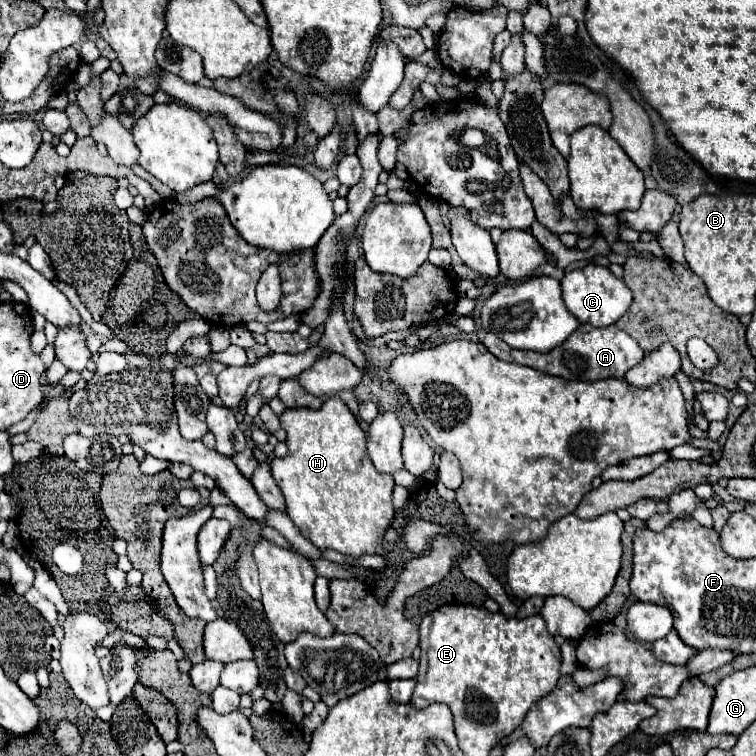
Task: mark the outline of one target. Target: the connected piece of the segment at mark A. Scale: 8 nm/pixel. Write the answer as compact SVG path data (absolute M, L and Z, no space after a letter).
M580 324L578 332L574 332L560 348L554 348L548 354L538 352L526 352L526 350L514 350L506 342L498 340L492 332L478 330L480 342L500 360L514 362L522 366L530 366L534 370L540 370L544 374L560 376L566 380L582 380L582 382L594 382L604 378L624 378L624 374L640 364L644 360L644 350L620 328L606 326L606 328L594 328L590 324Z

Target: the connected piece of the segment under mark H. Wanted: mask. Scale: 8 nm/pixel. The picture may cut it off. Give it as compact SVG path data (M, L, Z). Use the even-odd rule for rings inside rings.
M334 396L328 398L318 410L294 408L282 414L282 428L288 434L288 454L272 460L272 476L286 500L286 512L300 532L320 550L336 550L348 558L360 558L364 554L376 554L382 544L384 532L394 520L392 510L392 488L394 480L390 474L376 472L364 448L364 432L346 404Z

